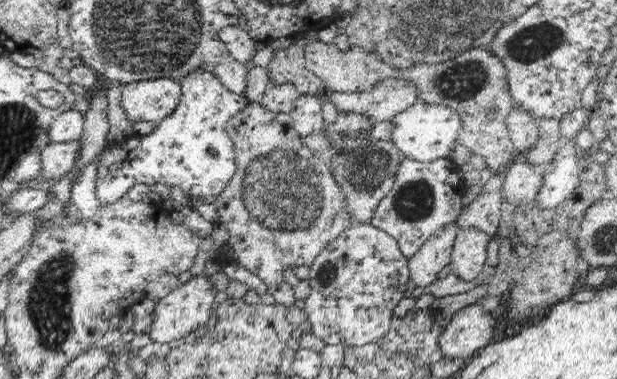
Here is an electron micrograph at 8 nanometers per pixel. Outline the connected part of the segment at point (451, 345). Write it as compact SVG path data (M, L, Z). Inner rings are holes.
M480 302L459 310L444 326L439 347L444 358L465 362L491 344L497 328L497 317L485 312Z

